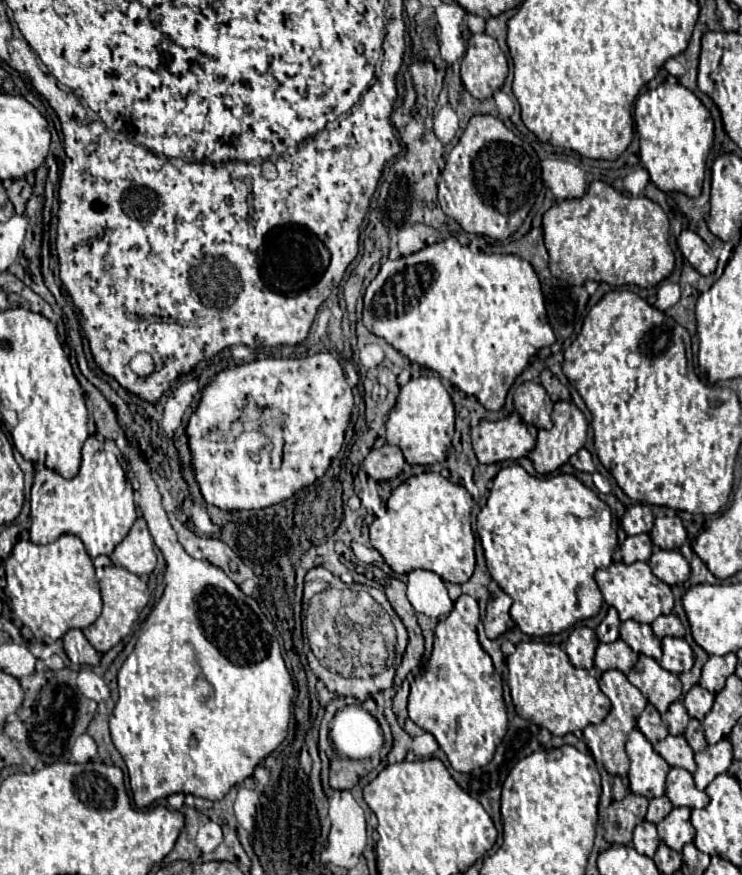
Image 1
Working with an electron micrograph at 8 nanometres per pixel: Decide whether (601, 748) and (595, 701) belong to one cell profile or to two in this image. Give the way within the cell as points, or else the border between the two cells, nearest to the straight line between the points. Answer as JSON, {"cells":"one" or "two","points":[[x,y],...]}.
{"cells":"two","points":[[584,730],[590,724],[600,724],[612,709],[610,699],[600,688],[598,676]]}

